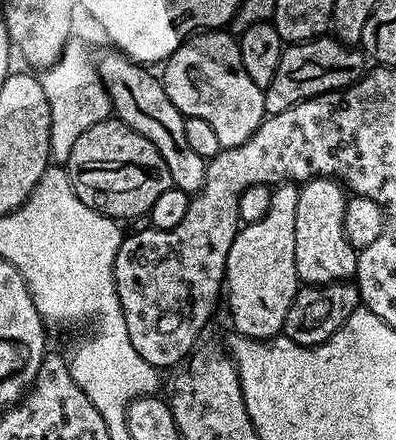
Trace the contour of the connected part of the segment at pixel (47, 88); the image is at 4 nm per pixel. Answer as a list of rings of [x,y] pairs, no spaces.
[[[67,43],[58,60],[43,69],[38,78],[49,102],[51,159],[58,164],[66,162],[76,140],[88,128],[107,121],[114,112],[108,90],[98,76],[97,65],[89,56],[91,50],[88,44]]]

